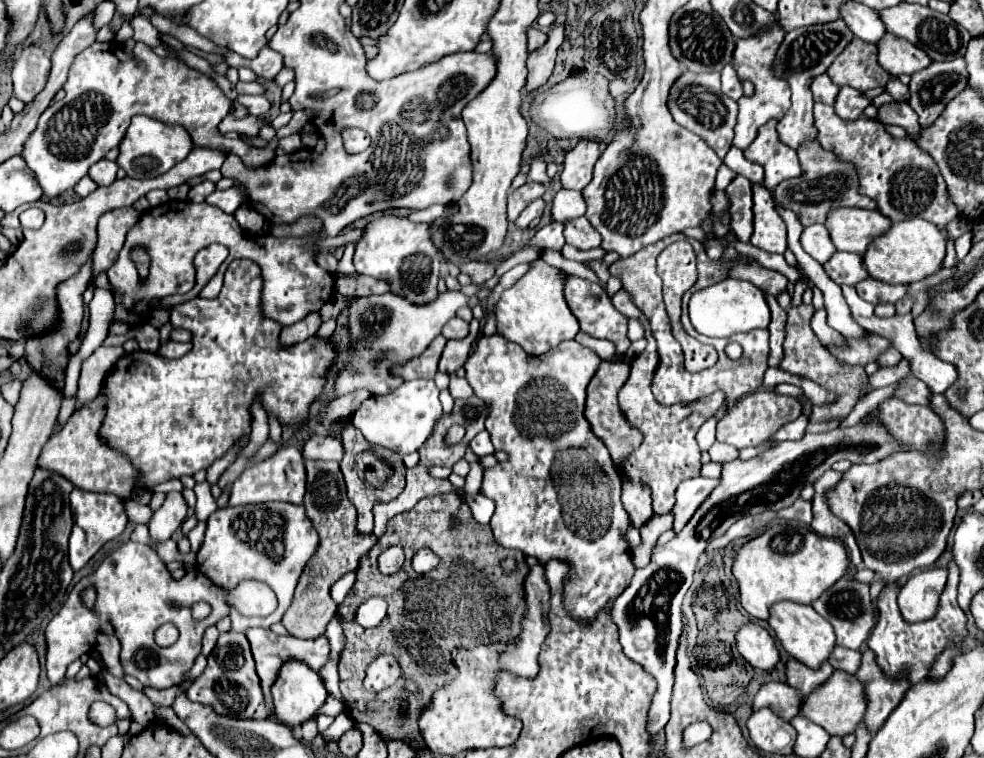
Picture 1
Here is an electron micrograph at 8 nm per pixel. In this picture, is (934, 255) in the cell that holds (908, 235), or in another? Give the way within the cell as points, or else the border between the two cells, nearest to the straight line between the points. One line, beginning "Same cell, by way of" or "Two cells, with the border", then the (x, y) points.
Same cell, by way of (931, 257)

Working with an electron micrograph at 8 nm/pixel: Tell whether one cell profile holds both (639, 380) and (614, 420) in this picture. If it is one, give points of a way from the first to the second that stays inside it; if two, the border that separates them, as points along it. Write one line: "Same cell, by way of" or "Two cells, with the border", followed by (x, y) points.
Two cells, with the border (623, 458), (638, 449), (643, 441), (642, 432), (639, 429), (633, 428), (624, 417), (617, 398), (618, 391), (628, 380), (630, 364)

